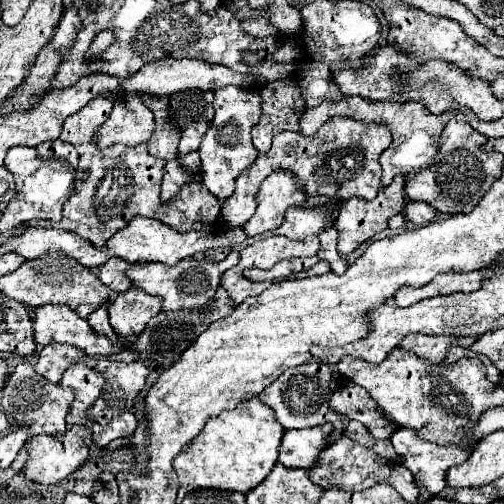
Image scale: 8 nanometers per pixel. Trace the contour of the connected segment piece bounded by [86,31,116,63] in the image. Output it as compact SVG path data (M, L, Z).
M100 31L100 33L94 37L92 45L88 47L86 61L88 61L88 63L96 61L96 57L100 57L100 53L104 53L110 45L114 45L114 41L116 41L116 35L114 35L112 31Z

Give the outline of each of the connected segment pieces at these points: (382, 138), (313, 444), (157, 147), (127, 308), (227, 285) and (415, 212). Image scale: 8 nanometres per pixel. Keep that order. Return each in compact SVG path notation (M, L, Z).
M332 117L328 119L312 137L302 133L280 133L272 139L272 147L268 153L258 155L256 163L252 163L244 173L236 179L234 195L228 197L222 205L222 217L228 227L240 227L254 215L256 209L256 191L264 177L268 177L276 169L290 169L302 183L302 189L308 195L328 195L338 197L342 201L358 195L364 199L374 199L380 191L380 155L390 145L390 129L382 121L378 123L362 123L352 117Z
M332 425L286 431L282 437L278 461L288 469L312 467L318 461L318 453L324 449L324 441L330 435L330 431Z
M142 95L144 103L156 111L156 131L148 143L148 151L154 157L160 159L176 159L176 149L178 149L178 129L174 129L168 123L168 115L166 115L166 107L168 107L168 97L152 97L152 95Z
M136 285L130 291L120 293L108 307L110 325L120 337L138 335L160 311L162 298L146 295L142 289L136 289Z
M236 265L236 267L228 269L228 271L222 275L220 285L228 291L228 295L232 297L232 301L234 301L236 305L240 305L246 297L260 295L264 289L268 289L270 286L270 281L250 281L250 279L246 279L246 277L242 275L242 269Z
M410 201L406 205L406 215L408 219L414 223L414 225L428 225L436 219L436 209L432 209L432 205L428 203L422 203L422 201Z

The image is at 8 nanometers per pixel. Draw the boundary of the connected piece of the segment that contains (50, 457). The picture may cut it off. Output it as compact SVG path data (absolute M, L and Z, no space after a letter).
M72 425L62 437L48 437L48 435L36 435L28 443L28 461L24 467L24 475L30 481L36 483L56 483L62 481L66 475L74 473L84 465L84 461L90 457L90 445L92 445L92 431L86 425Z

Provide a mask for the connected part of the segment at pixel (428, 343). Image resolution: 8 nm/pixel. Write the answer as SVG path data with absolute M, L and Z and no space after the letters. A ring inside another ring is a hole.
M412 333L400 341L400 347L406 351L412 351L418 357L424 357L432 363L442 363L446 359L446 353L452 347L454 339L456 337L448 337L448 335L434 337L434 335L424 335L424 333Z

